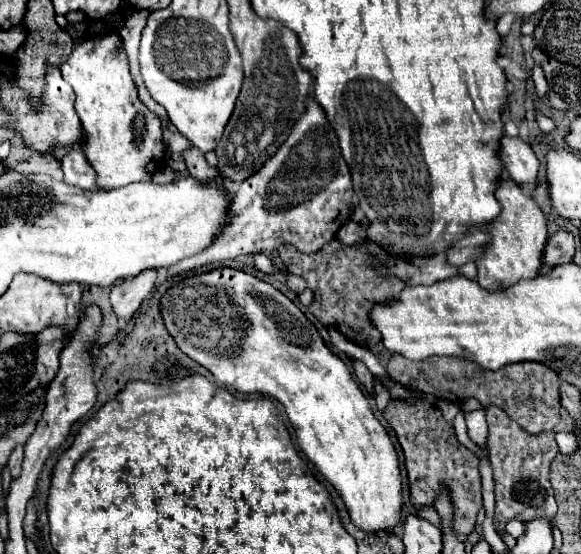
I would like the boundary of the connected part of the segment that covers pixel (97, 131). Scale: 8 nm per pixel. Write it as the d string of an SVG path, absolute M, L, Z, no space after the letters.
M118 33L82 39L60 67L76 93L76 113L88 135L84 153L98 173L98 189L110 191L134 181L148 181L166 151L162 123L138 97L138 85L130 75L128 57Z

